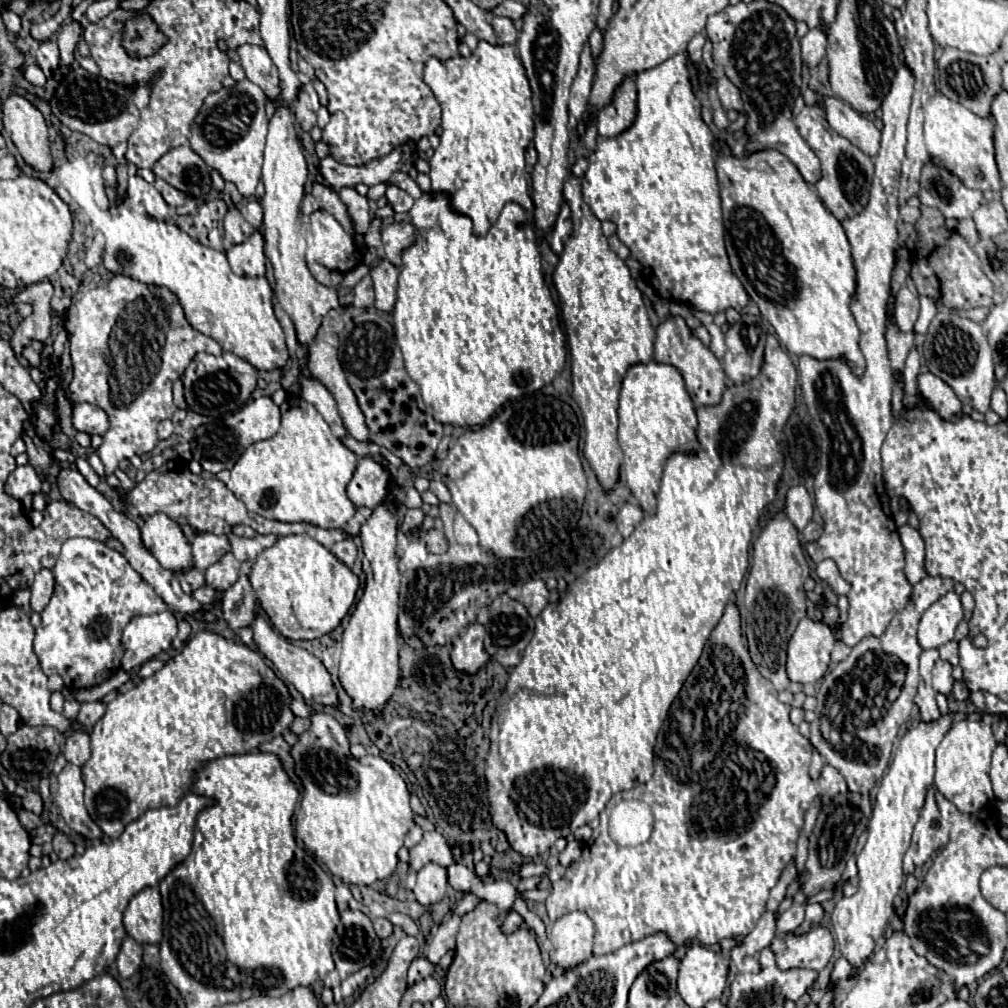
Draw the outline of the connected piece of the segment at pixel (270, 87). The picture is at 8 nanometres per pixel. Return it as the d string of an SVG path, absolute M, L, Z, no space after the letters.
M244 44L238 48L238 56L248 80L258 84L274 106L280 106L282 102L278 100L278 92L282 92L282 88L278 84L278 68L274 68L268 52L260 46Z

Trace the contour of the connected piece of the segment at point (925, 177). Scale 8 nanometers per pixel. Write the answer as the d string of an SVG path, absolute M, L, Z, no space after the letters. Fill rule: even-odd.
M926 164L920 176L918 198L924 206L936 206L944 218L970 218L982 204L982 192L966 188L952 172Z

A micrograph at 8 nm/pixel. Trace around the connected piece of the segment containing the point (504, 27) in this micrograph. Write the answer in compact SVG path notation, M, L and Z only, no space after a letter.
M494 16L492 18L492 28L496 32L496 38L500 44L514 44L516 42L516 28L512 24L510 18L504 18L504 16Z

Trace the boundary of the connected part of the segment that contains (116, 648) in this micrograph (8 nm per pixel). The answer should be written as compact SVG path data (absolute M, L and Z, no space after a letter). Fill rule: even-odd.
M92 538L66 540L62 544L62 552L52 572L56 578L56 586L50 604L42 612L42 624L36 628L34 654L38 656L42 672L62 676L68 690L94 688L106 682L120 668L120 658L122 658L120 636L124 626L134 616L164 612L166 604L154 592L154 588L150 588L150 584L146 584L146 580L142 580L142 576L138 576L138 572L134 572L130 564L126 564L126 558L120 552Z

